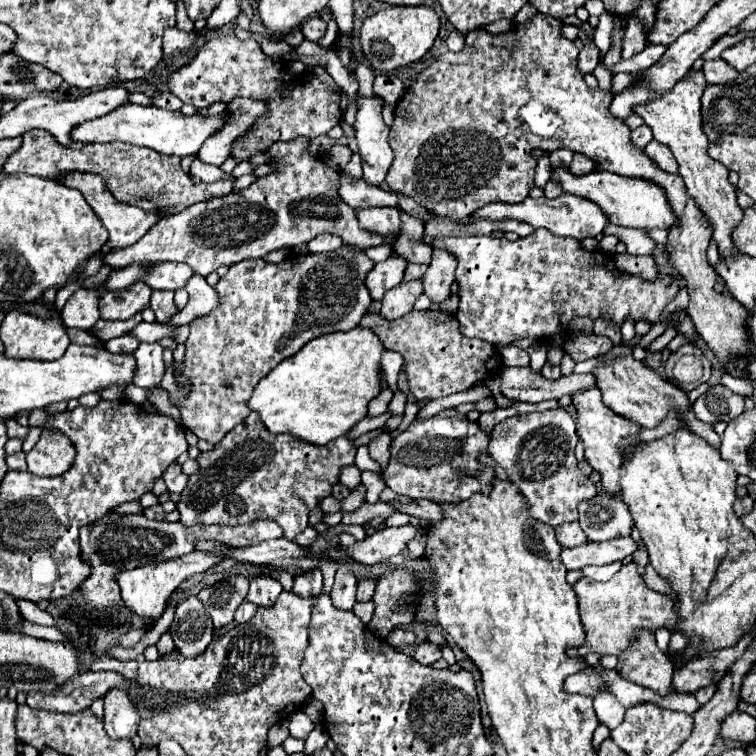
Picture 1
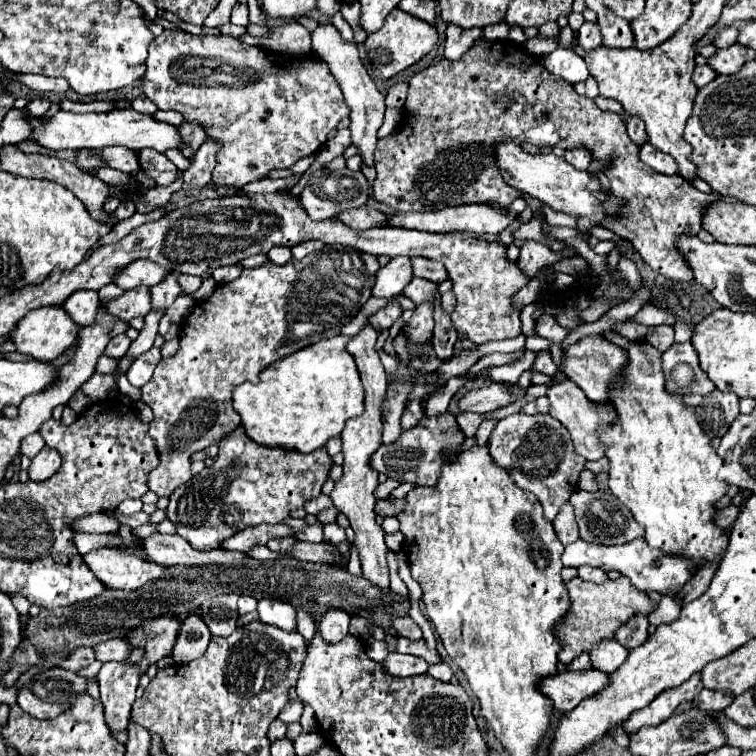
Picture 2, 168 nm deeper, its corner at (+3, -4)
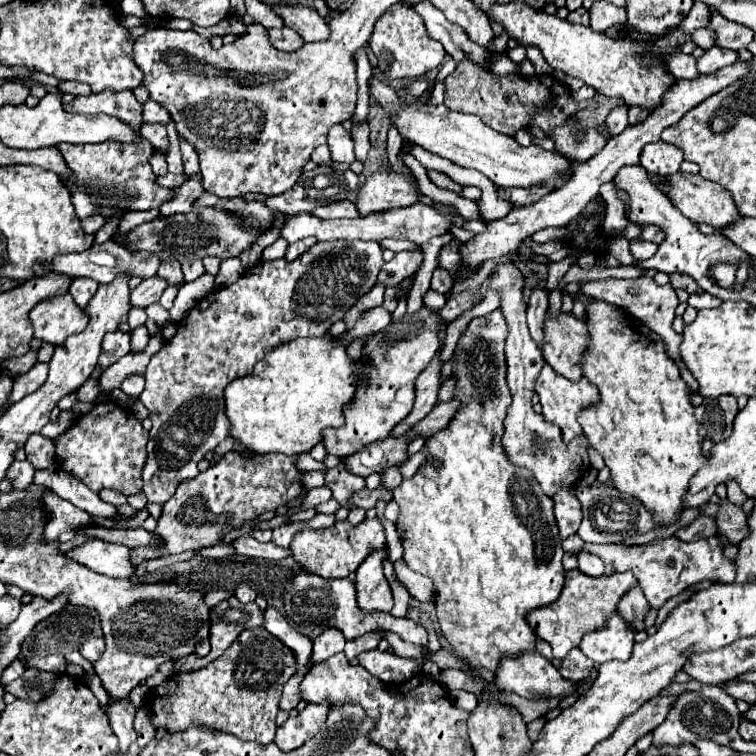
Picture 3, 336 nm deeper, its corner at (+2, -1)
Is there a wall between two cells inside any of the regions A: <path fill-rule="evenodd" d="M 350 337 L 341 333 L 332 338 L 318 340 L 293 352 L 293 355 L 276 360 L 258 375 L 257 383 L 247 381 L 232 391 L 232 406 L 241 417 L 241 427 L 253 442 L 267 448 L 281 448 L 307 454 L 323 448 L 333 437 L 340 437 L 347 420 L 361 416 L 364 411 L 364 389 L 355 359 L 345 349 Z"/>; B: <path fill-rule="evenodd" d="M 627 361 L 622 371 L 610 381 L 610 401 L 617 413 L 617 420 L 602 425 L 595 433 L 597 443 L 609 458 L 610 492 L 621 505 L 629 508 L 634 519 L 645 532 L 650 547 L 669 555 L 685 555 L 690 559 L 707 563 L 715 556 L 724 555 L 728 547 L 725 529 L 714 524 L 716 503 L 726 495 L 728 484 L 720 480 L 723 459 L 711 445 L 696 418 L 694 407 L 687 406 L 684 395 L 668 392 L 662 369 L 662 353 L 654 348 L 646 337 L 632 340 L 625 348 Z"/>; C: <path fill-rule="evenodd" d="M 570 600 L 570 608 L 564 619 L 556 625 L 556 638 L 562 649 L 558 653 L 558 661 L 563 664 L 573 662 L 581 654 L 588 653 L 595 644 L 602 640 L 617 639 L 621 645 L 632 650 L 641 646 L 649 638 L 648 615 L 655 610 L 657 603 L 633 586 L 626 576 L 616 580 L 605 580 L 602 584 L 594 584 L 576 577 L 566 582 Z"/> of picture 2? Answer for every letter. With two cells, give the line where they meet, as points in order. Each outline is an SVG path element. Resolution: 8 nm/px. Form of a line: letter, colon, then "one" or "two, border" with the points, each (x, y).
A: one
B: one
C: two, border (647, 615), (642, 612), (636, 613), (614, 632), (614, 637)

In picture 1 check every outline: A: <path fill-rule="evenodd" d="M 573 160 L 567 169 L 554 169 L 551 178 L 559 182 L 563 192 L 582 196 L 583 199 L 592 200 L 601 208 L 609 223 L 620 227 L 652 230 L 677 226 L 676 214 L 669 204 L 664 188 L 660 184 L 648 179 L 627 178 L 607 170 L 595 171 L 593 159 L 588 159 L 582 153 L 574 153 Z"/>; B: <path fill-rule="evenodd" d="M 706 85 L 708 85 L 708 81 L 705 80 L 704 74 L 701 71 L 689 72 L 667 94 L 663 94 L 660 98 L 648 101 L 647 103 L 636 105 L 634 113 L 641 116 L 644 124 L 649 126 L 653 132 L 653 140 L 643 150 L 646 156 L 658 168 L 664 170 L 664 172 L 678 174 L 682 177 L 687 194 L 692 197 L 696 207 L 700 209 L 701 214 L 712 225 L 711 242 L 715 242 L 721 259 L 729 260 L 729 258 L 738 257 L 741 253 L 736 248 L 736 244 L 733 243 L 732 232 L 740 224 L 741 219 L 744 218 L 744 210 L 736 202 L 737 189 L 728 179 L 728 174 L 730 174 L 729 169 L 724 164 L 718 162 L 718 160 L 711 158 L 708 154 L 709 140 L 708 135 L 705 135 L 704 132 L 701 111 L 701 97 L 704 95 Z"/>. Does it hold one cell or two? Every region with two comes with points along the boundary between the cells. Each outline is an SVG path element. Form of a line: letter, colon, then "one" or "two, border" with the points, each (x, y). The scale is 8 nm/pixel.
A: two, border (566, 169), (574, 175), (583, 175), (589, 171), (594, 171)
B: two, border (653, 139), (660, 141), (671, 151), (678, 165), (678, 173)

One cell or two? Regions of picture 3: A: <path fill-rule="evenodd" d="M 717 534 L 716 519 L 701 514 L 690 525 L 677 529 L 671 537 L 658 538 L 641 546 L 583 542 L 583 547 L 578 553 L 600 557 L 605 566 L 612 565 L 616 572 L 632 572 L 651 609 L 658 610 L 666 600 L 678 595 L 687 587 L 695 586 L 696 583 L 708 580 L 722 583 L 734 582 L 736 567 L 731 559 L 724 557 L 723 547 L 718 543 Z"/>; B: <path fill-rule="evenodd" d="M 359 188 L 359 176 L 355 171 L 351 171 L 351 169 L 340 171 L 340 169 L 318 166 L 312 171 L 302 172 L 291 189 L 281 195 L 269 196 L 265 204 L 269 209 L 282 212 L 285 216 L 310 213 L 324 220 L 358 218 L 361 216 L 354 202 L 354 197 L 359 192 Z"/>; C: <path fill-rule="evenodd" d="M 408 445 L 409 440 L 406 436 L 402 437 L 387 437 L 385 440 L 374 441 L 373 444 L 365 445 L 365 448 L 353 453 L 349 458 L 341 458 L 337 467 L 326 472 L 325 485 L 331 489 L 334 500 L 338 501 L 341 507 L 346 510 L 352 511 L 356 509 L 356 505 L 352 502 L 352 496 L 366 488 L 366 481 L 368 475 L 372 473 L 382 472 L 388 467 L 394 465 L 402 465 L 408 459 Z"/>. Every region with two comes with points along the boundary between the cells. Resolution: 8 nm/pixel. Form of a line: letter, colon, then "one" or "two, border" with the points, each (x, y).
A: two, border (673, 536), (687, 541), (707, 538), (712, 535), (716, 536)
B: two, border (353, 199), (330, 200), (318, 206), (313, 213)
C: two, border (348, 459), (348, 468), (352, 472), (365, 477)

